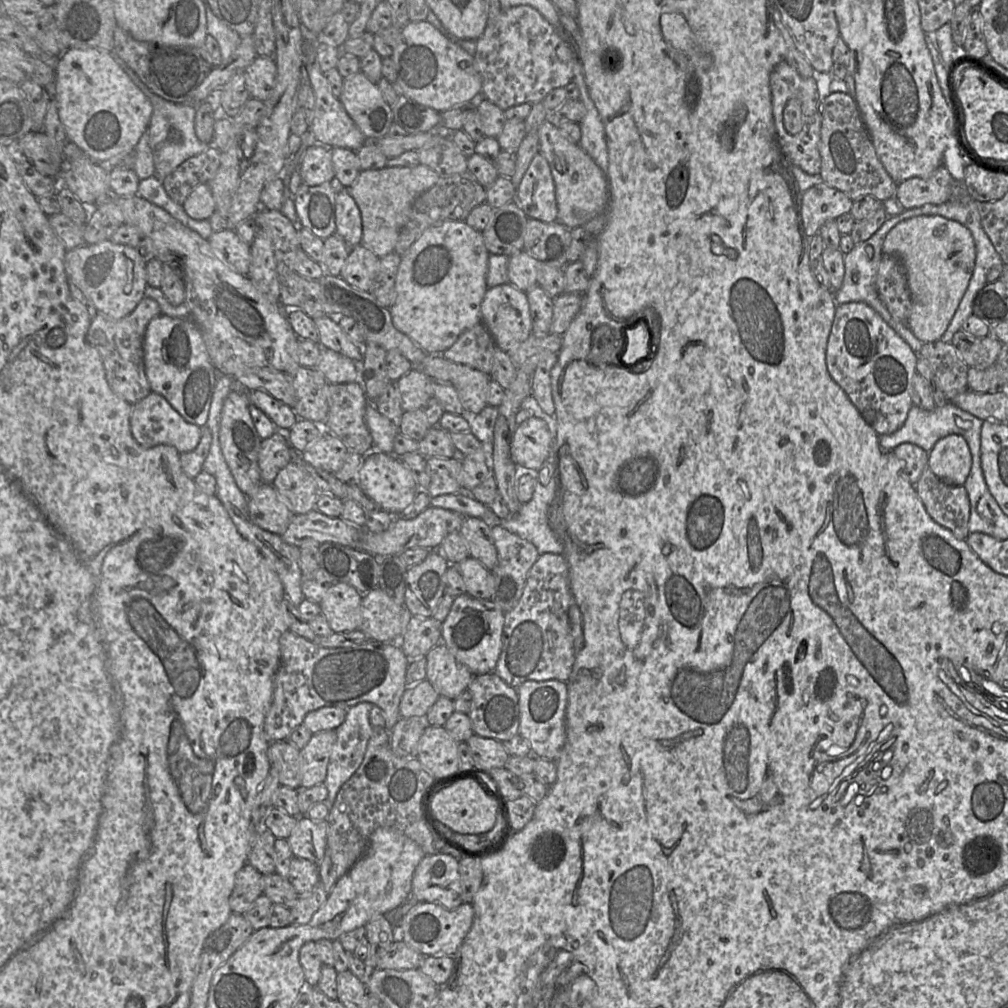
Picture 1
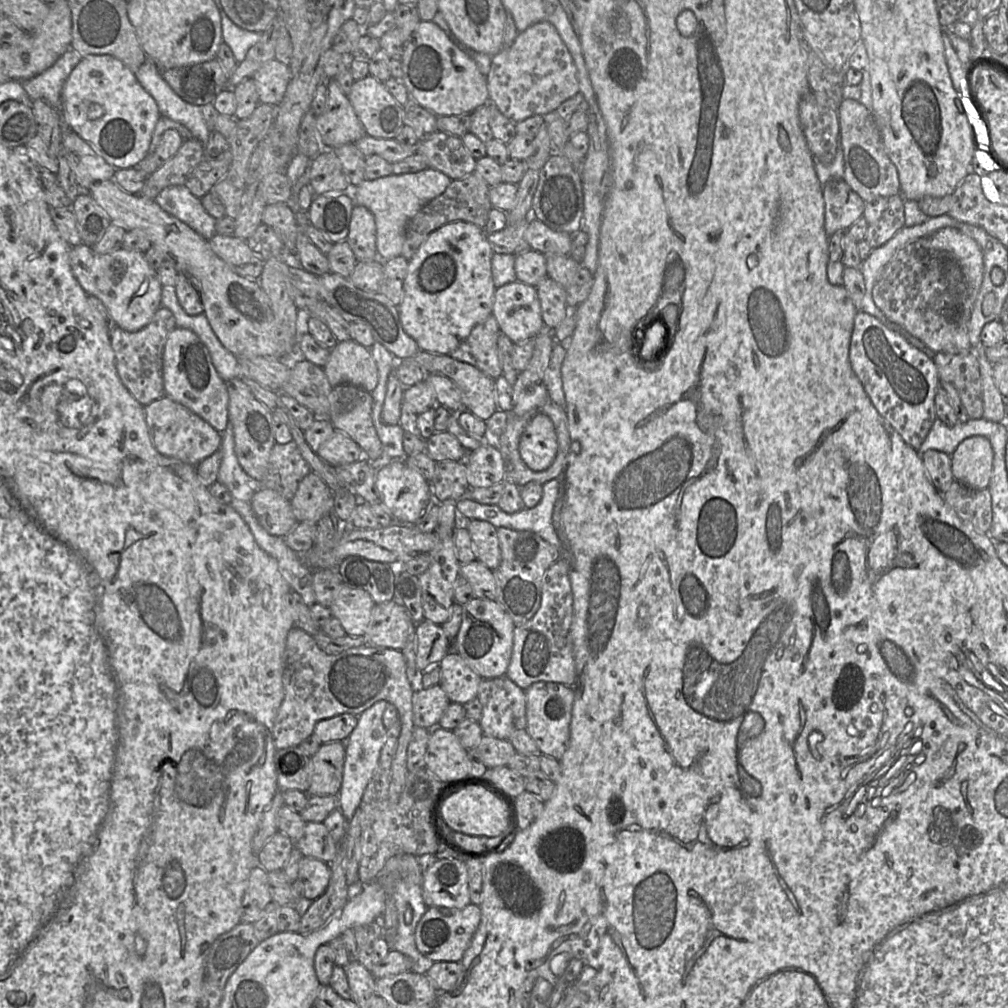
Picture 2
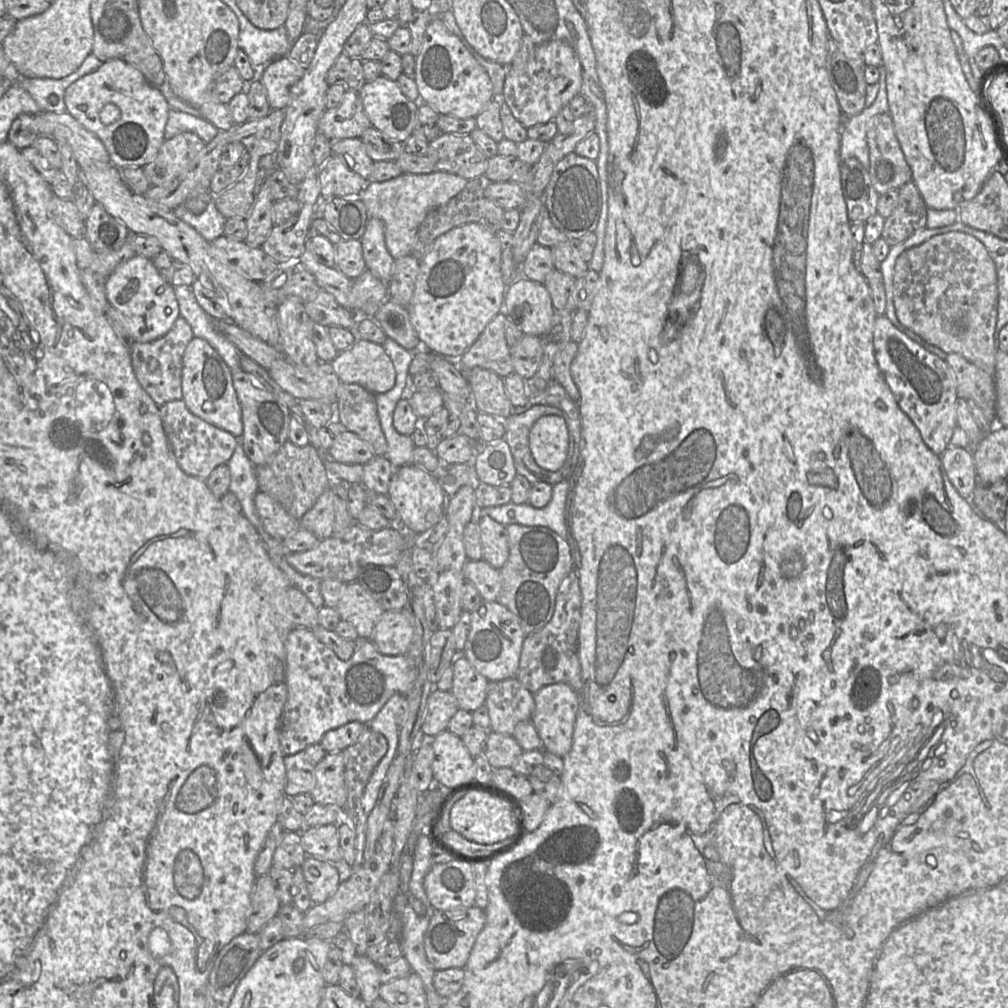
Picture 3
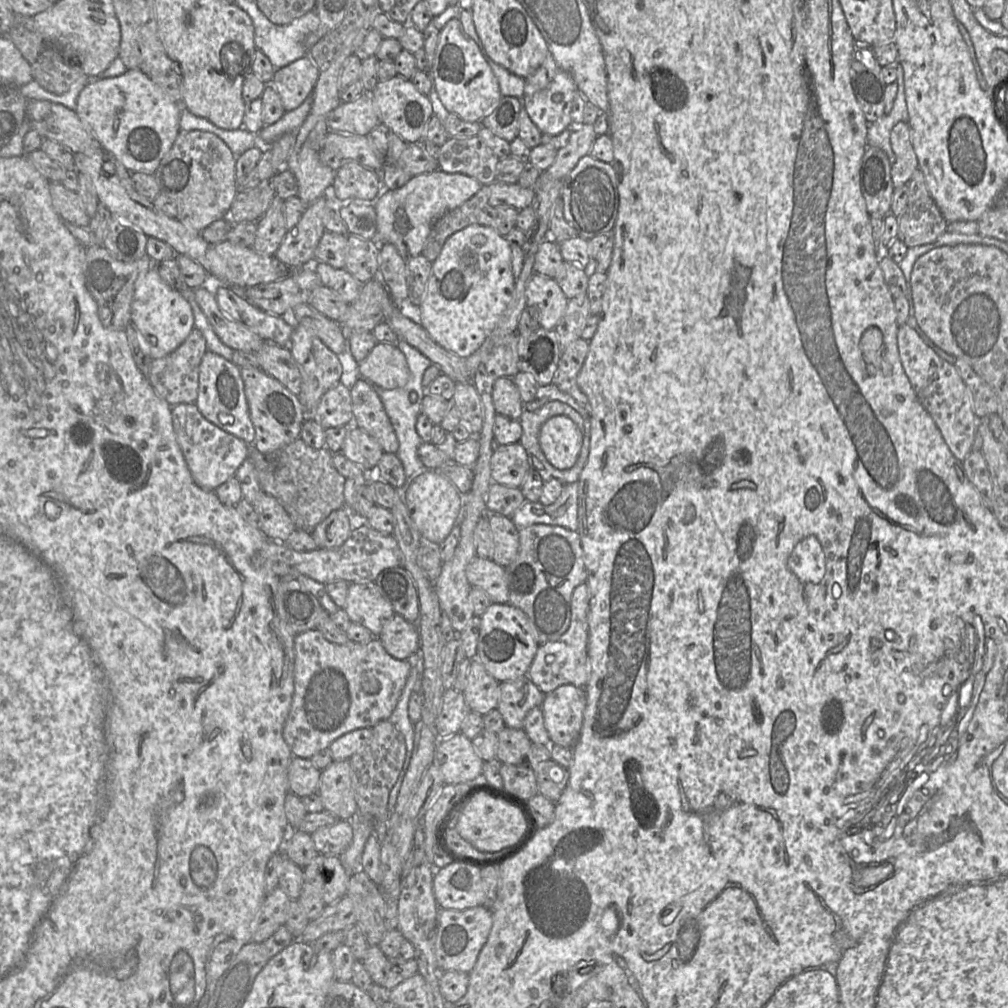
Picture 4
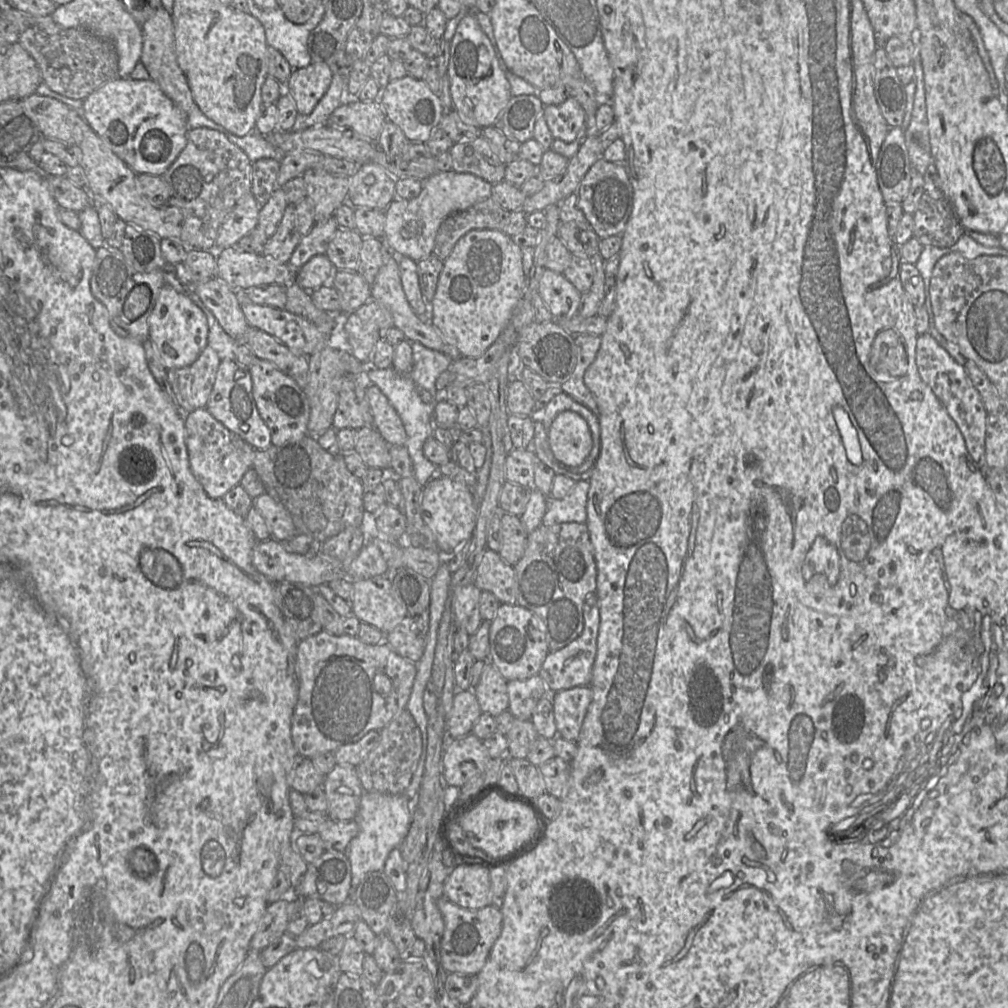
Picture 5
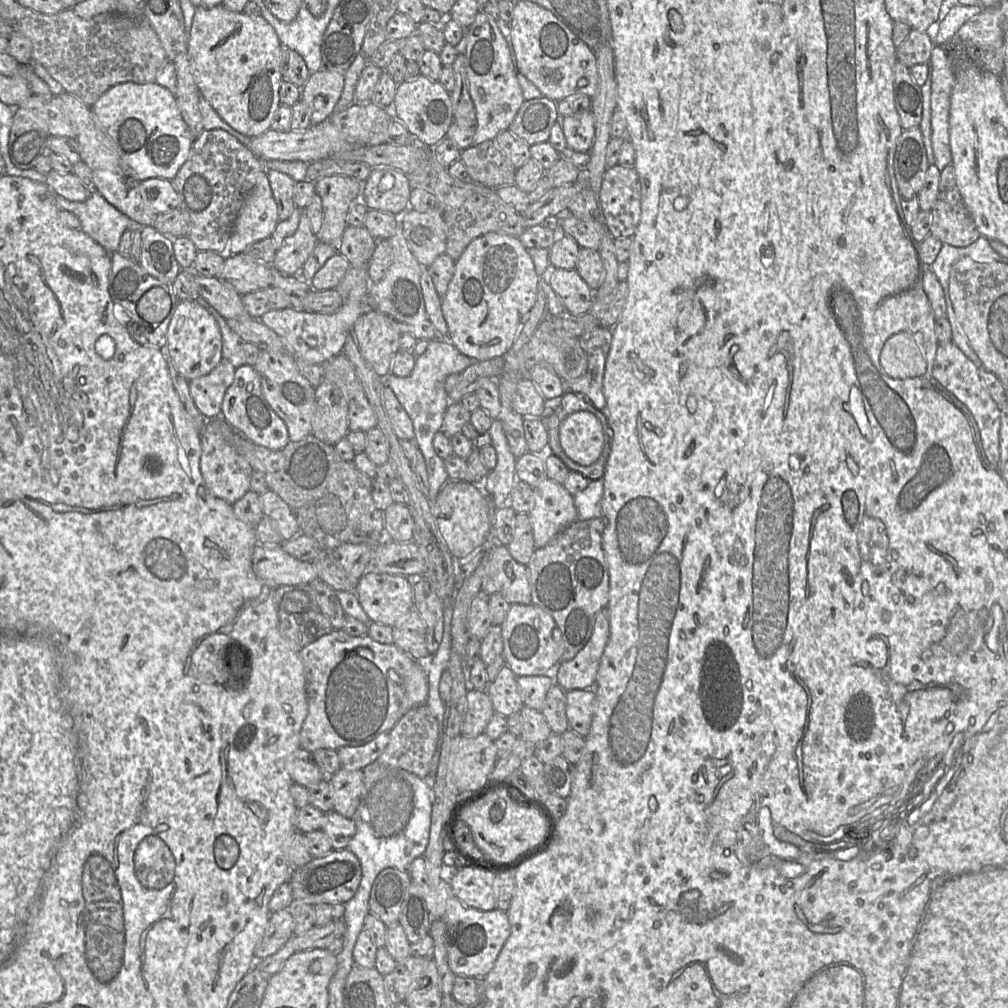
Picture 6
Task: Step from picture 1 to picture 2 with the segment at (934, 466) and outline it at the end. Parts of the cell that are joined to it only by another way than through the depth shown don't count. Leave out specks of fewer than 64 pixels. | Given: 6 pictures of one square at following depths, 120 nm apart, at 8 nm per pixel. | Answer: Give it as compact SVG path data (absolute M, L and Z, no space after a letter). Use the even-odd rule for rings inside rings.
M984 436L964 439L951 454L951 470L955 480L971 489L988 488L994 453Z

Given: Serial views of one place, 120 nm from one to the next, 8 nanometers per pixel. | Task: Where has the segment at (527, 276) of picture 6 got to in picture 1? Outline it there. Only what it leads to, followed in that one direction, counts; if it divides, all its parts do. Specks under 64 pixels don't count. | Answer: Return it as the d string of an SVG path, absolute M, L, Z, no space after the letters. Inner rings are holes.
M445 221L426 229L405 255L396 275L396 300L389 308L394 327L427 354L442 354L466 330L481 322L481 303L488 286L487 251L482 234L465 221Z

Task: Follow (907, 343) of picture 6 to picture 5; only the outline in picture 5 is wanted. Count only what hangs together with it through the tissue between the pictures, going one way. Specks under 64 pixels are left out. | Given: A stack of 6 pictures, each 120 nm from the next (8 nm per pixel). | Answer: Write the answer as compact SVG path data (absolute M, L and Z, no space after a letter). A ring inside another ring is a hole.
M888 329L878 333L871 352L871 363L878 373L888 377L906 374L907 354L896 331Z

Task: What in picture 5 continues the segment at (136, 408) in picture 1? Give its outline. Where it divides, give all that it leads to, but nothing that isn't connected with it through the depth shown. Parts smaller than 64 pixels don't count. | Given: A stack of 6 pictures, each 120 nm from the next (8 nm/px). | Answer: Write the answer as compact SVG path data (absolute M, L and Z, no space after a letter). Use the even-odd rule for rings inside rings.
M206 408L185 415L185 440L191 471L213 499L222 499L230 489L240 484L245 472L252 467L257 451L216 420Z

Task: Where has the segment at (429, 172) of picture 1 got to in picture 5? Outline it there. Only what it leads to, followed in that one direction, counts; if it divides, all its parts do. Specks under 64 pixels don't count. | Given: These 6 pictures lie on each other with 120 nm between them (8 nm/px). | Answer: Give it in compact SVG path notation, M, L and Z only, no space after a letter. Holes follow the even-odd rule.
M455 171L437 172L424 180L418 197L410 200L395 198L384 210L385 227L383 241L393 254L405 256L415 262L433 252L440 226L449 216L464 211L492 194L493 185L470 173Z

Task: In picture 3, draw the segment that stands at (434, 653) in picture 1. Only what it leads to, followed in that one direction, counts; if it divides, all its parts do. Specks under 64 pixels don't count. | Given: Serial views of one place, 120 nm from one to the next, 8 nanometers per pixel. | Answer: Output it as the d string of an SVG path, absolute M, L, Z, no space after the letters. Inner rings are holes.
M459 653L451 666L453 682L450 692L456 698L459 708L474 712L485 705L489 680Z

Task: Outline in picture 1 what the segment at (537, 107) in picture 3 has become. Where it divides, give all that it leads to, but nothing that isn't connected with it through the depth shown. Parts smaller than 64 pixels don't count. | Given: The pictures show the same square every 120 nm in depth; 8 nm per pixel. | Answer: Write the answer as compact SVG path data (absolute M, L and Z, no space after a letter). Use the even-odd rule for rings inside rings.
M527 5L502 10L492 23L488 19L483 34L476 40L473 59L482 80L482 97L502 111L521 104L540 103L553 89L564 88L573 81L574 52L569 43L536 9Z

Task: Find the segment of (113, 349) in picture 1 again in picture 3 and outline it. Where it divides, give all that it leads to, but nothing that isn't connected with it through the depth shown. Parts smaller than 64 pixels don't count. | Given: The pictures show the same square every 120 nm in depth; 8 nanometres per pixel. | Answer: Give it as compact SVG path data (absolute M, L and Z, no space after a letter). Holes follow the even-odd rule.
M180 316L163 337L147 343L132 342L129 346L135 376L158 407L182 399L182 358L187 345L194 337L190 325Z

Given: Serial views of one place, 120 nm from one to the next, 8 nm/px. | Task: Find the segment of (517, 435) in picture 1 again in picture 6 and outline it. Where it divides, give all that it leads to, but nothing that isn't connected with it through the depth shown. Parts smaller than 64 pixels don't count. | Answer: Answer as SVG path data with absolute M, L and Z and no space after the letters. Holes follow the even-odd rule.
M591 412L572 413L560 425L559 440L572 461L582 466L592 465L604 448L602 424Z

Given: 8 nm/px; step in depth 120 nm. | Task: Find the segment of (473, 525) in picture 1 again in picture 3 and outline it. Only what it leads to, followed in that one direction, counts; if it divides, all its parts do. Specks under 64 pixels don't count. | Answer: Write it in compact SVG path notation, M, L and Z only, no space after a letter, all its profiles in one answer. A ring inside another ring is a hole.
M478 511L475 520L479 524L483 560L499 570L508 560L509 544L506 527Z

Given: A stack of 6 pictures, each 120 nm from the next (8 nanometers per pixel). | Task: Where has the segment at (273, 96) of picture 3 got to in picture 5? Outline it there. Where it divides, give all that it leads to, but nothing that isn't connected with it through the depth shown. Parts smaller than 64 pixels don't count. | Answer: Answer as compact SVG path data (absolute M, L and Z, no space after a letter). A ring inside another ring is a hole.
M311 62L307 67L293 69L288 81L283 84L295 101L300 115L310 114L326 93L332 81L333 73L322 62Z

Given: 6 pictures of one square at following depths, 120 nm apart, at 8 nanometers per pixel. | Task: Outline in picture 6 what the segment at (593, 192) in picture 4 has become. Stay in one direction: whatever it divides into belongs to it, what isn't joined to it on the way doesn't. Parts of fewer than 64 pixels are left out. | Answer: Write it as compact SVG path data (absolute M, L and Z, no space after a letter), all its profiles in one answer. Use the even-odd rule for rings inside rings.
M619 164L608 168L604 173L597 199L604 217L604 225L613 237L632 238L641 216L641 189L636 170Z

